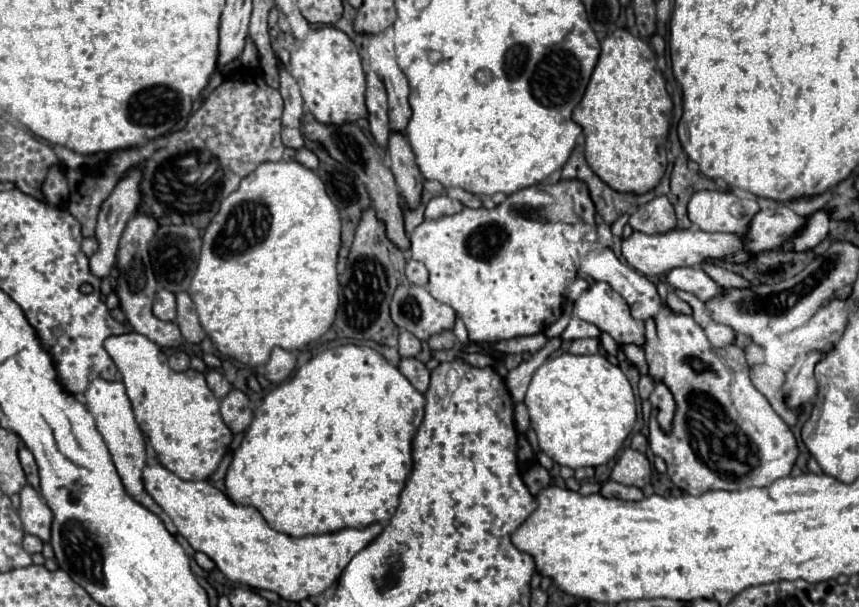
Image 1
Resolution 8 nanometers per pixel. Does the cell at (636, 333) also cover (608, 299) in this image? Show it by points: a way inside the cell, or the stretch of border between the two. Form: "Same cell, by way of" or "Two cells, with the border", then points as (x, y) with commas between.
Same cell, by way of (621, 316)

